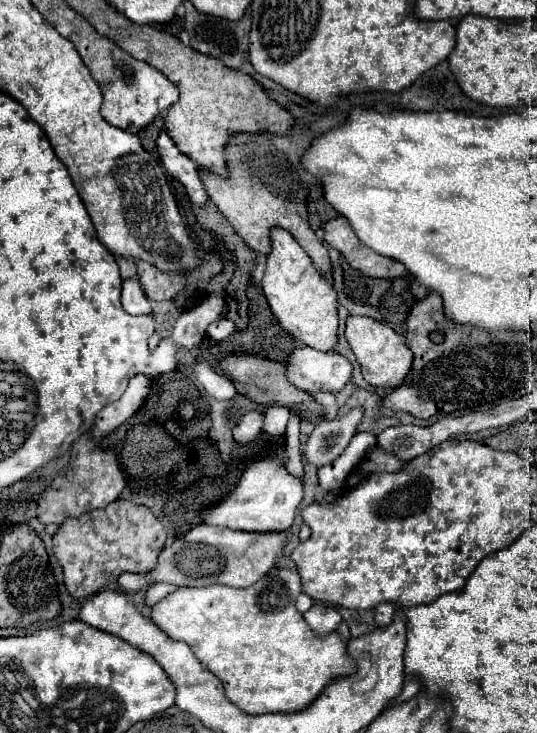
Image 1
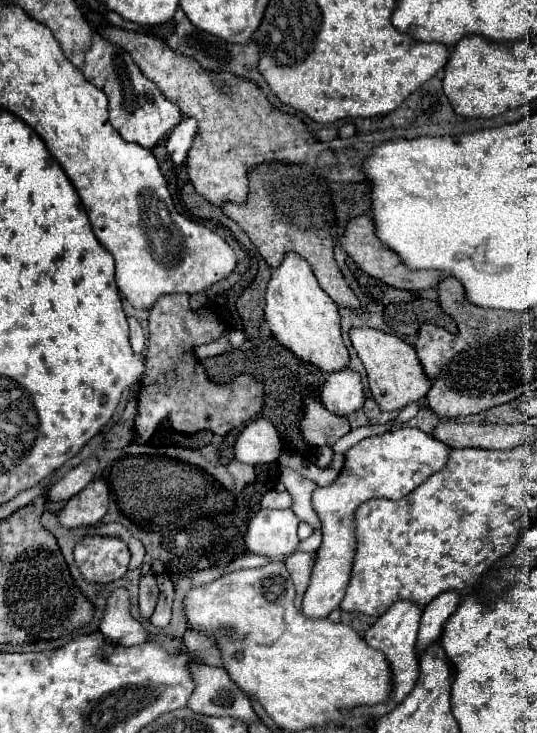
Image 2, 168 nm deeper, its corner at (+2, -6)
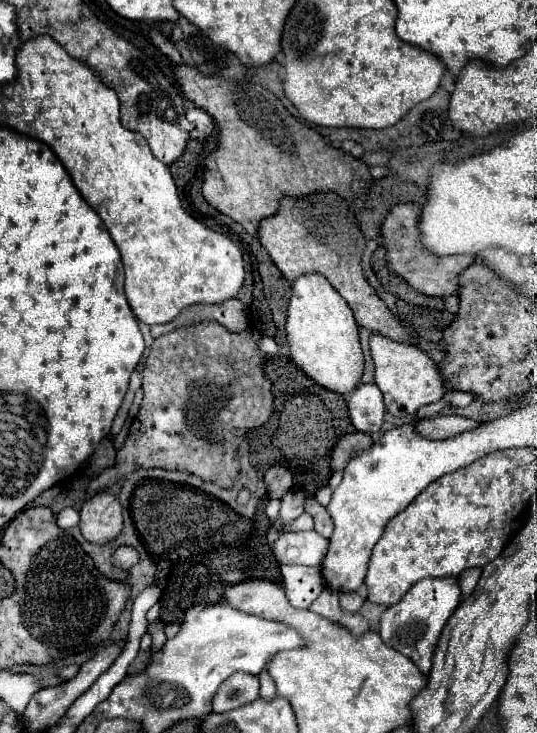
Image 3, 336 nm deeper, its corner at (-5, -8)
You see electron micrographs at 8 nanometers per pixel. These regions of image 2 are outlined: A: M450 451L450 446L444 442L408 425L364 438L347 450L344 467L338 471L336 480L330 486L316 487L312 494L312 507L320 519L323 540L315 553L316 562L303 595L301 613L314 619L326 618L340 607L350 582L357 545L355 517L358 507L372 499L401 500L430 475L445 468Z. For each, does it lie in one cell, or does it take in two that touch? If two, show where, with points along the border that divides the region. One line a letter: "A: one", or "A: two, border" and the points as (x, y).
A: one

